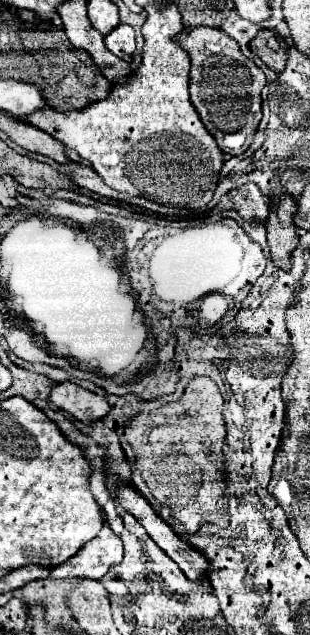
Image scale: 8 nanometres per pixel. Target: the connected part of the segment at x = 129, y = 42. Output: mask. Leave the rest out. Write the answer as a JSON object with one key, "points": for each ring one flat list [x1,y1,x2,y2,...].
{"points":[[120,23,118,27,112,29,112,33,108,33,104,37,104,43,106,47,114,53,114,55,120,55,122,59,130,59,136,51,136,43,134,43,134,29,130,29,126,23]]}

